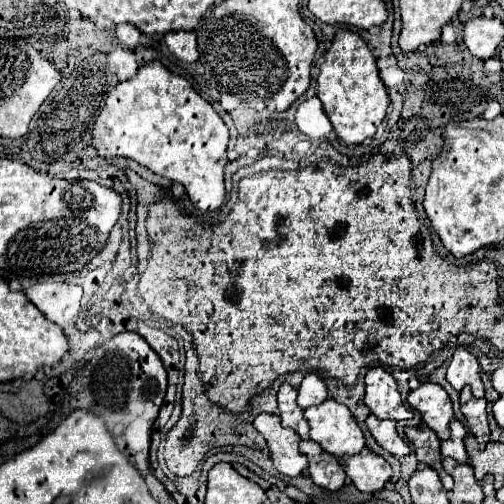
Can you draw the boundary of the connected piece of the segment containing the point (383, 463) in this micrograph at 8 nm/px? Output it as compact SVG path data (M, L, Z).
M369 450L359 452L355 456L341 456L339 462L341 462L345 474L353 480L353 484L361 492L381 490L393 474L389 462L383 456L373 454Z

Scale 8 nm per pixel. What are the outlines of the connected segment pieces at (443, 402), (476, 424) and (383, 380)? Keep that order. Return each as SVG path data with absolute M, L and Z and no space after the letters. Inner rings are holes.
M425 382L417 390L413 390L407 398L409 406L419 410L423 422L439 436L439 440L449 438L449 422L453 418L453 406L443 386Z
M469 388L461 390L461 412L467 420L467 426L471 434L477 438L479 448L483 450L487 446L489 438L489 420L487 420L487 400L485 398L475 398Z
M381 366L371 368L365 374L365 404L377 418L391 420L407 420L413 418L413 412L403 406L403 400L397 390L395 378Z

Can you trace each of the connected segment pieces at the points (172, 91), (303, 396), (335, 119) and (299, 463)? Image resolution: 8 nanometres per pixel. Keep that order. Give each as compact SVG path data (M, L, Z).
M157 60L141 66L131 80L119 82L107 94L105 104L93 124L93 146L99 156L131 158L137 164L147 166L151 172L183 184L191 202L203 212L217 210L225 200L223 168L227 164L227 142L229 130L219 114L213 110L213 106L193 90L189 80L169 72Z
M311 372L303 378L301 386L299 386L299 396L297 396L297 404L305 410L309 406L321 404L327 398L327 386L325 382L319 378L319 374Z
M347 28L337 30L331 48L325 52L325 62L319 68L317 96L323 102L335 134L345 144L361 144L363 140L371 138L377 126L383 122L389 106L387 90L377 74L371 48L357 32L351 32Z
M257 414L253 426L267 440L275 468L285 476L299 476L307 468L307 456L299 452L299 436L283 428L277 414Z

